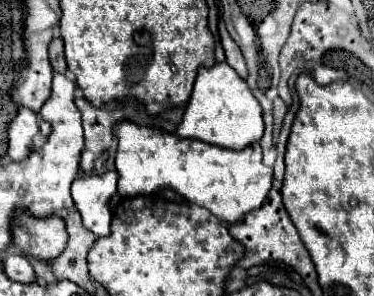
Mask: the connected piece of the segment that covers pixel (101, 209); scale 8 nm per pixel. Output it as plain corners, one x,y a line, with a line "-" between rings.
79,173
71,185
71,195
83,225
97,237
109,235
111,225
111,197
117,191
117,173

